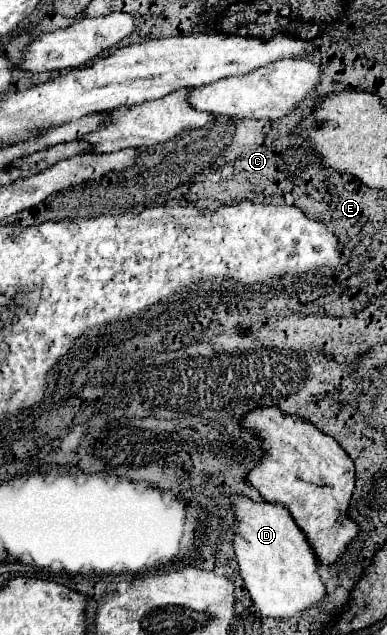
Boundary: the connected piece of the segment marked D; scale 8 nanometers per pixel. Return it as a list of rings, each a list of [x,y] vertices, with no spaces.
[[[234,496],[238,528],[234,536],[236,560],[244,584],[260,610],[268,618],[294,618],[318,606],[326,598],[326,586],[318,574],[318,558],[306,534],[296,526],[290,512],[278,504],[254,502]]]

